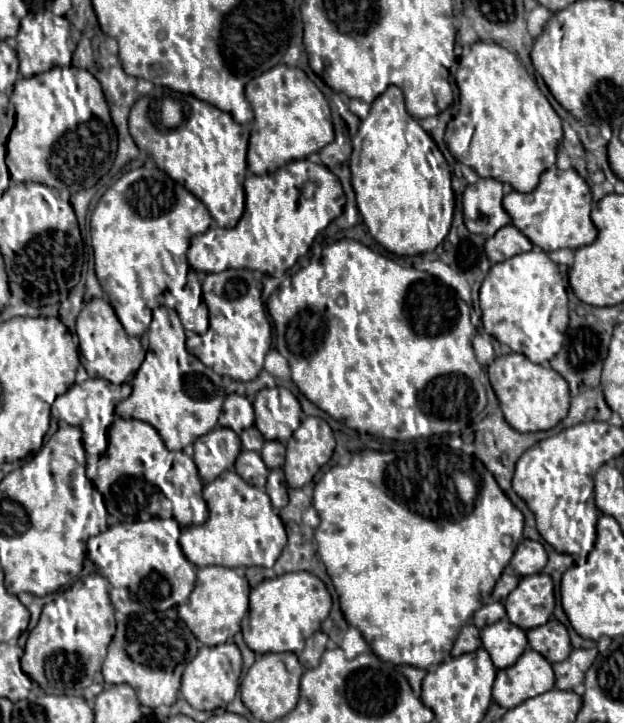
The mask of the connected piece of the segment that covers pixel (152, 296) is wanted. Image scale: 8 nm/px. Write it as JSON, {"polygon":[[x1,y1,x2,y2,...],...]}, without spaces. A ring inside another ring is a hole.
{"polygon":[[144,164,142,168,126,172,104,192,90,218,96,276,104,292,110,296,110,304,114,306,122,326,126,326,130,336,142,336,148,330,153,310,159,306,175,309,186,331,203,334,208,330,209,312,202,298,198,276,193,276,192,288,187,285,190,268,186,253,190,238,206,232,210,224,212,216,206,206,154,164]]}

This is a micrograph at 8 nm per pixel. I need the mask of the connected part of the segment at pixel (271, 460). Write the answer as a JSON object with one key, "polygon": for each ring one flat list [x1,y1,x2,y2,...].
{"polygon":[[266,442,260,456,262,460,266,462,266,466,272,470,272,468,280,468,284,464,284,444,282,442]]}

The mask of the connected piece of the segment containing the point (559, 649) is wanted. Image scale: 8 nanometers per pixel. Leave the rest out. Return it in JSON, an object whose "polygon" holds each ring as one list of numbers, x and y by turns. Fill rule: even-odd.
{"polygon":[[550,618,550,622,546,622,544,626,528,630,526,636,528,636,530,648,538,650,550,662,562,662,572,652,568,630,556,618]]}

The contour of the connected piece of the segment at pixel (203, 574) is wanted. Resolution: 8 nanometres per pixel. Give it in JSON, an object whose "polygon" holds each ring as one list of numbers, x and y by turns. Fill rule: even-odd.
{"polygon":[[206,566,198,570,196,588,192,590,188,602,180,606,180,618,190,626,192,634,206,646,216,646,228,642,236,632,240,632,240,622,248,612,248,580,238,576,234,568,226,566]]}

